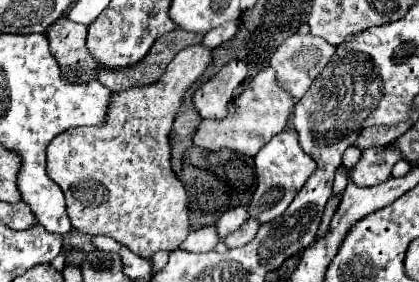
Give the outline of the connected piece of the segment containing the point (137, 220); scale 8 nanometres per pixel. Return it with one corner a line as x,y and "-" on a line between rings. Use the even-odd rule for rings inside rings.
201,45
187,47
175,55
167,65
167,71
157,83
145,87
131,87
121,93
113,93
109,99
107,115
101,127
75,127
59,133
47,147
47,175
59,185
65,195
67,215
71,225
87,235
107,235
117,243
129,247
135,255
151,259
153,253
165,249
175,251
187,239
189,207
183,183
171,169
169,133
173,119
183,103
185,91
203,75
211,63
211,51

